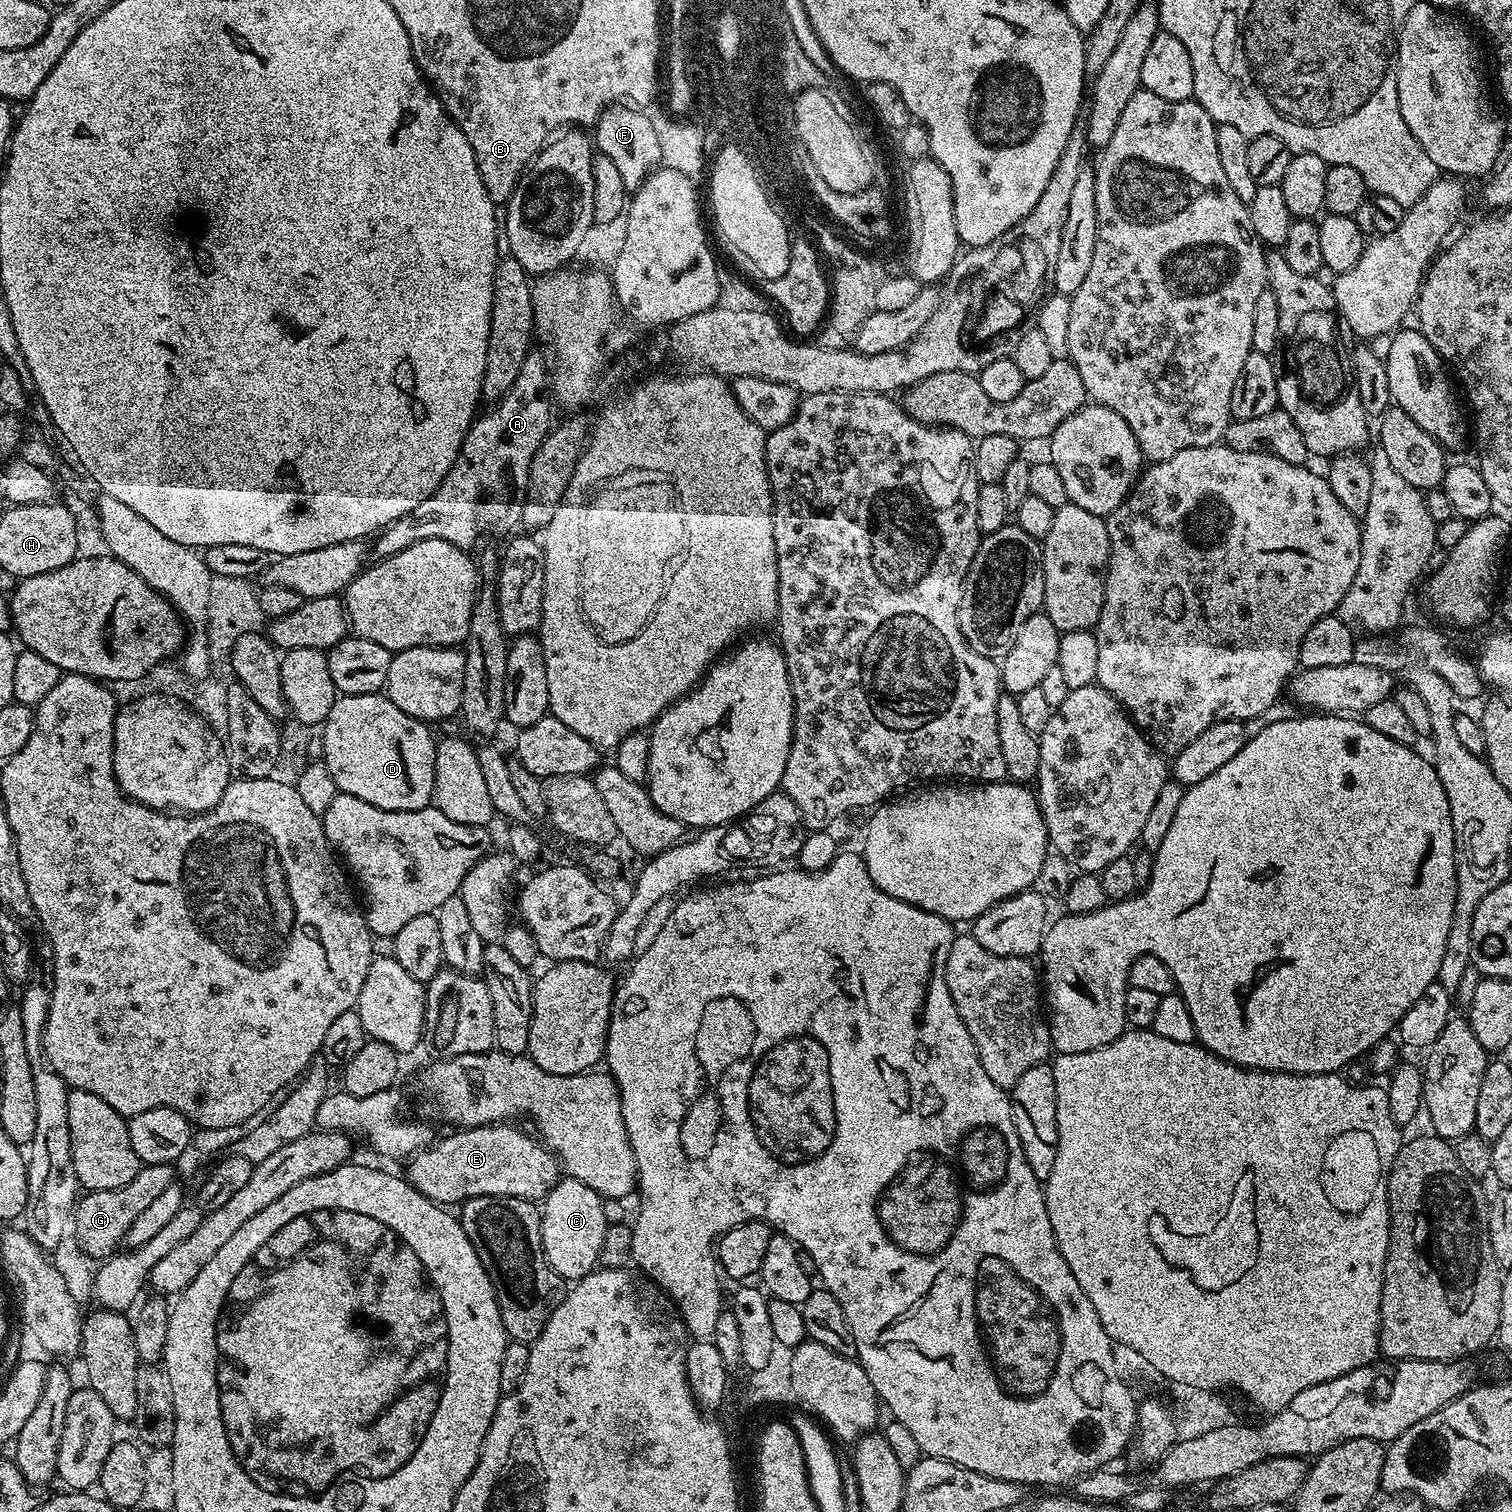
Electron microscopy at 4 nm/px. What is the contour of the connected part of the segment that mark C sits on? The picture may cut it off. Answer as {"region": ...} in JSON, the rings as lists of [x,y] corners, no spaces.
{"region":[[[571,1178],[557,1179],[548,1195],[543,1197],[542,1211],[540,1212],[540,1246],[543,1248],[550,1266],[565,1282],[581,1280],[597,1267],[603,1238],[609,1226],[606,1218],[603,1217],[603,1204],[602,1197],[594,1190],[590,1190],[590,1186]]]}

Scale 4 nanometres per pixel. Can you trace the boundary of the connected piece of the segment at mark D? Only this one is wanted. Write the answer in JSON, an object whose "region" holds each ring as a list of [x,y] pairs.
{"region":[[[371,692],[361,696],[341,695],[334,702],[327,720],[322,725],[324,736],[324,757],[331,783],[339,791],[362,798],[370,806],[387,812],[413,812],[429,807],[434,800],[434,758],[437,741],[423,720],[416,720],[410,714],[398,710],[387,695]]]}

